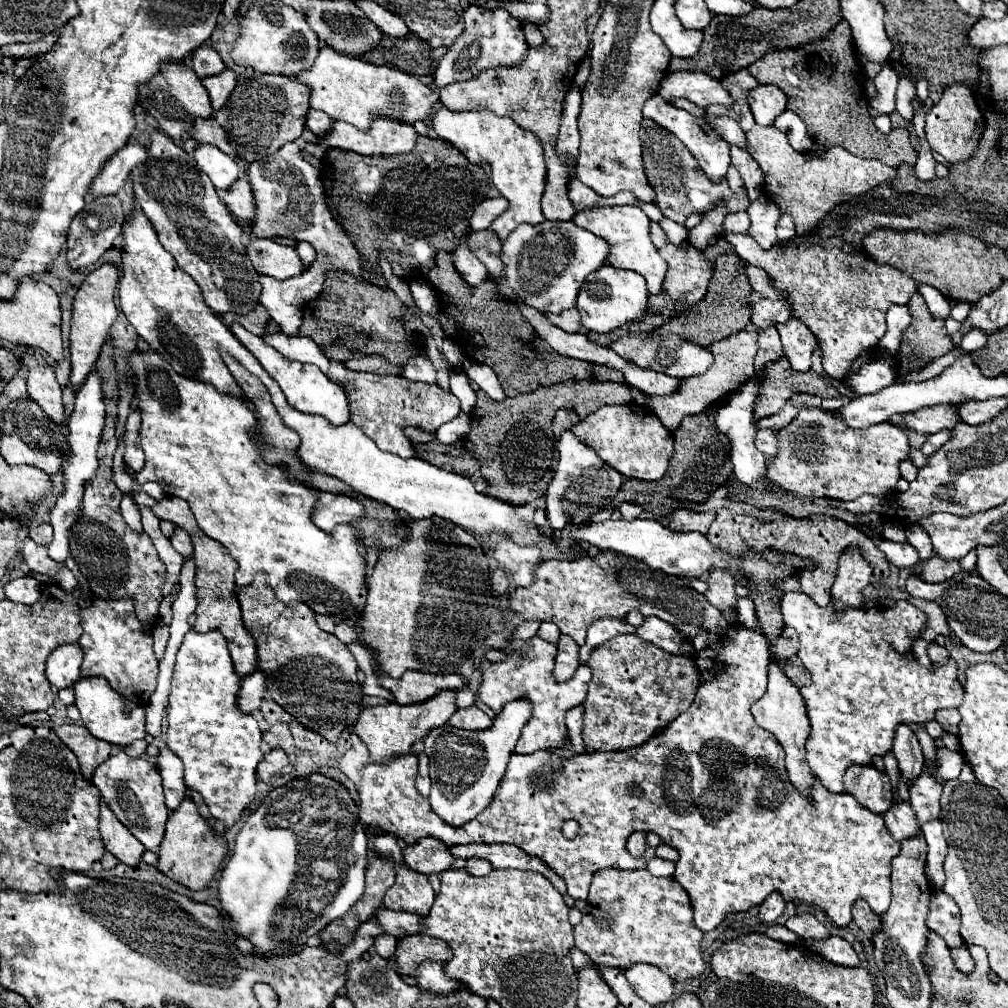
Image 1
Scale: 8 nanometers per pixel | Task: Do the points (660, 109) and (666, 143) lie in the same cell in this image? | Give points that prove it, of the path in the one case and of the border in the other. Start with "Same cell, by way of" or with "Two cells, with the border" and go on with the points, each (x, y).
Two cells, with the border (643, 117), (651, 118), (662, 128), (674, 134), (690, 150), (692, 156), (698, 161), (699, 167), (710, 179), (710, 182), (720, 183), (725, 179)

